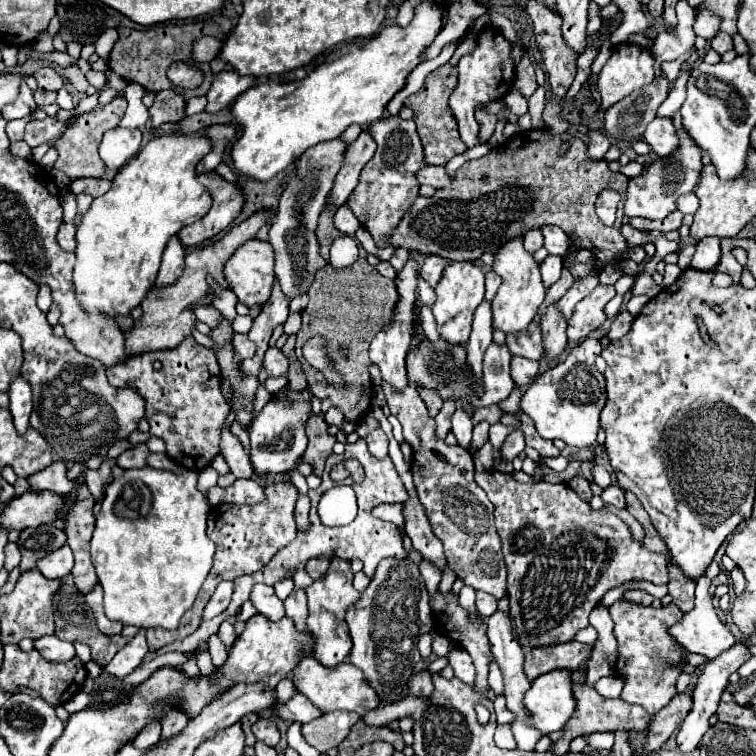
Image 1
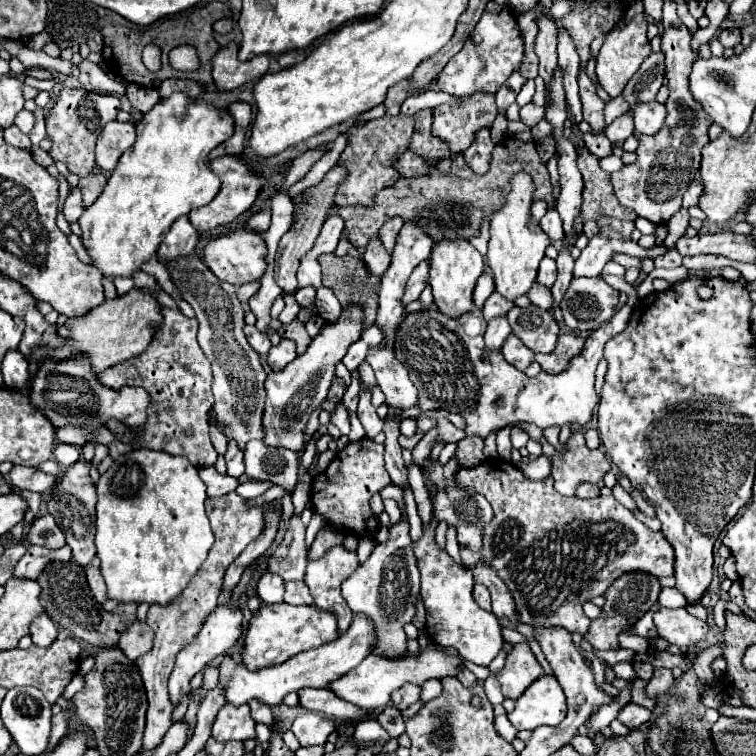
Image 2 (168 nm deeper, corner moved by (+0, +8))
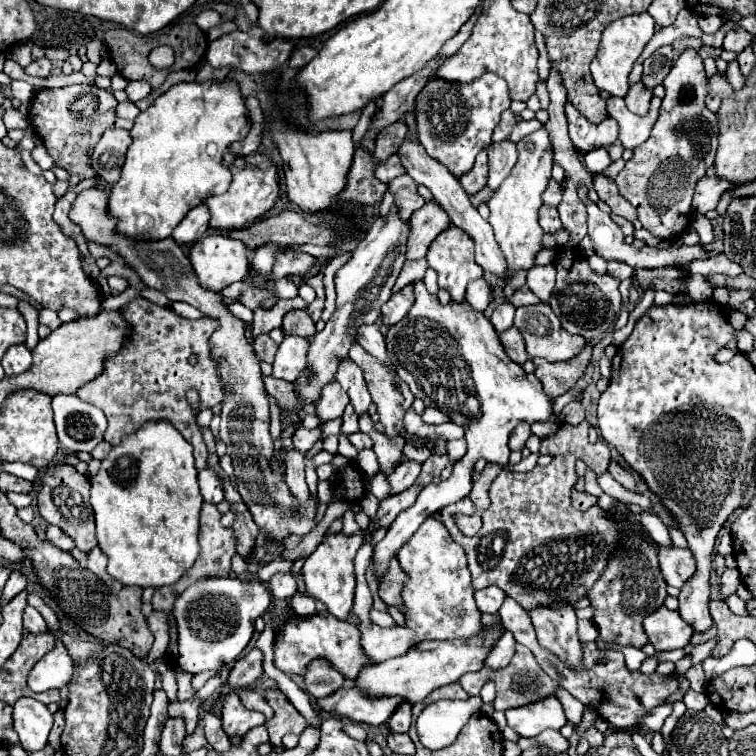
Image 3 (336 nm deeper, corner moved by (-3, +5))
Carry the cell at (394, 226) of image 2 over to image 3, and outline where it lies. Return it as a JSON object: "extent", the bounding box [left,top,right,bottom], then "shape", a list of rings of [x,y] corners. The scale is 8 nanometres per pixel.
{"extent":[379,175,425,221],"shape":[[[401,175],[393,181],[389,181],[389,189],[381,201],[379,215],[387,217],[393,207],[397,207],[401,221],[409,219],[413,211],[417,211],[425,199],[417,193],[417,183],[409,175]]]}

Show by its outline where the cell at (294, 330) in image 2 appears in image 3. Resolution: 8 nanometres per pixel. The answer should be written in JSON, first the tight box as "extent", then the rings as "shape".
{"extent":[281,309,317,339],"shape":[[[295,309],[295,311],[289,311],[285,317],[283,317],[283,325],[281,325],[283,333],[285,335],[301,335],[305,339],[311,339],[317,331],[315,331],[315,323],[313,319],[309,317],[309,313],[305,309]]]}

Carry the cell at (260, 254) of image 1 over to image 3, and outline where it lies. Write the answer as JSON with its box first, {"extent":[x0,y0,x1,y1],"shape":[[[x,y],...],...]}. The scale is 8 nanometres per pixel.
{"extent":[189,235,249,291],"shape":[[[209,235],[199,239],[191,247],[189,259],[199,283],[213,291],[221,291],[249,275],[249,249],[231,237]]]}

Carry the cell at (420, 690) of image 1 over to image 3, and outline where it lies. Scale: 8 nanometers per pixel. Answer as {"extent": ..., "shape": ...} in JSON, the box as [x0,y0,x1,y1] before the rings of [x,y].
{"extent":[389,701,411,733],"shape":[[[403,701],[401,707],[395,709],[395,713],[389,719],[389,727],[393,733],[407,733],[411,725],[411,703]]]}

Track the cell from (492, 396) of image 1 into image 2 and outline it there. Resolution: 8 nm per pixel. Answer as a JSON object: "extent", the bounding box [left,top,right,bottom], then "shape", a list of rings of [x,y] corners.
{"extent":[484,316,512,350],"shape":[[[506,316],[492,318],[492,320],[488,322],[488,330],[486,330],[486,334],[484,334],[486,346],[488,346],[490,350],[500,350],[500,348],[502,348],[502,342],[508,338],[510,332],[512,332],[512,330],[510,330],[510,324],[508,324]]]}

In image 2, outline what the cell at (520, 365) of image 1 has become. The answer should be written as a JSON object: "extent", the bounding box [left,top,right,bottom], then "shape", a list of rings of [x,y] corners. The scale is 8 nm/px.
{"extent":[500,334,534,370],"shape":[[[510,334],[510,338],[506,338],[506,342],[502,344],[500,350],[506,358],[506,362],[510,362],[512,366],[516,366],[518,370],[526,370],[528,364],[534,360],[534,352],[528,350],[522,340],[518,340],[516,334]]]}

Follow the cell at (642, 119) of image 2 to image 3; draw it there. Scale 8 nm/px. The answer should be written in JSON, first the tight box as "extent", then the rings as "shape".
{"extent":[625,81,651,117],"shape":[[[639,81],[637,85],[633,85],[627,95],[625,95],[625,103],[627,109],[639,117],[645,117],[649,113],[649,103],[651,103],[651,93],[643,87],[643,83]]]}

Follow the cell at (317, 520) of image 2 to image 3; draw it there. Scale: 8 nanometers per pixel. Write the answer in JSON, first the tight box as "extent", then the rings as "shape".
{"extent":[317,481,332,504],"shape":[[[319,481],[317,486],[317,494],[320,503],[329,504],[332,500],[331,483],[327,481]]]}

